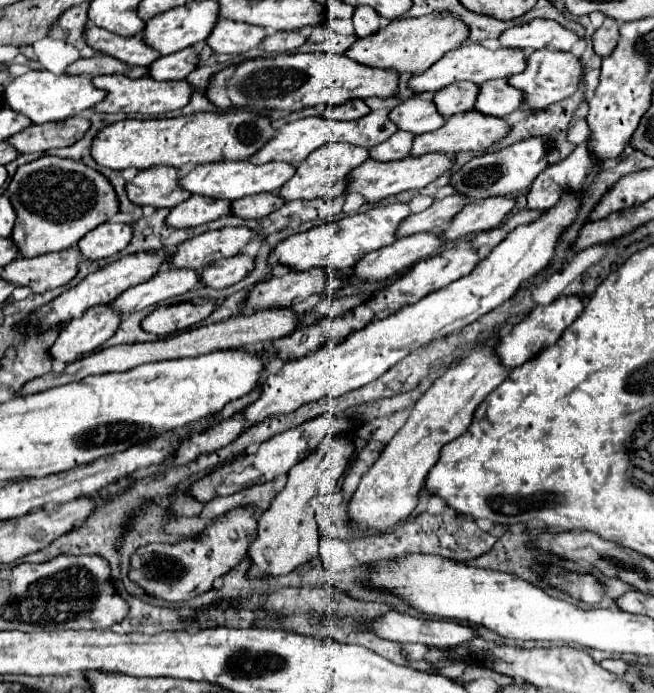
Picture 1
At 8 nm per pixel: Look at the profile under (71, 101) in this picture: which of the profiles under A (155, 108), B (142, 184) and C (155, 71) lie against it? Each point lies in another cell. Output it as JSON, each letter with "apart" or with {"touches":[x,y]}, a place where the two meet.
{"A":{"touches":[97,88]},"B":"apart","C":"apart"}

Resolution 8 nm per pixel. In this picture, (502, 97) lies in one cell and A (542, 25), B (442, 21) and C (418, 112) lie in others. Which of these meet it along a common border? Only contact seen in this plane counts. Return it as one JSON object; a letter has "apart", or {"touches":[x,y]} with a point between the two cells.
{"A":"apart","B":"apart","C":"apart"}

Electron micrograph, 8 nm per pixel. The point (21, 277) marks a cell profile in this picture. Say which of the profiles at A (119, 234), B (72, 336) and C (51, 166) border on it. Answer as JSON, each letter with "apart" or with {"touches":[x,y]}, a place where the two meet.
{"A":{"touches":[79,251]},"B":"apart","C":{"touches":[47,252]}}

